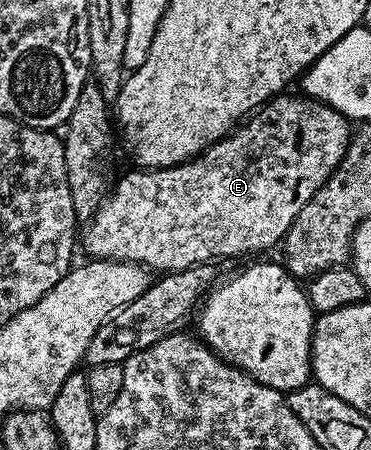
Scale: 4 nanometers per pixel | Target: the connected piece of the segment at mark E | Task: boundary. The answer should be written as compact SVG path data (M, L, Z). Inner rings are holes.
M283 92L258 107L241 124L234 127L226 137L219 142L213 142L207 150L197 154L189 162L179 162L176 166L161 168L134 168L131 174L126 174L118 183L113 183L112 189L103 198L97 212L88 219L80 230L80 246L87 250L94 260L109 260L111 262L134 262L137 266L145 266L151 272L171 272L204 266L213 263L213 258L238 258L241 254L254 254L257 250L266 250L285 239L290 225L296 220L300 208L312 200L312 196L332 176L332 172L346 155L352 133L351 119L344 117L336 108L326 102L317 102L315 98L297 96L289 98L289 93Z

